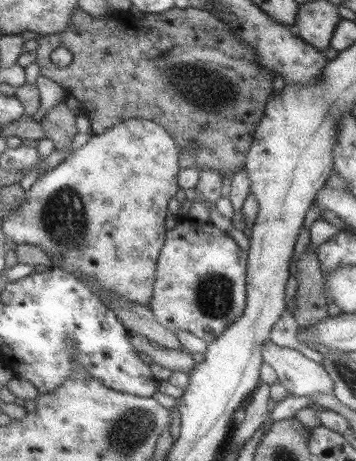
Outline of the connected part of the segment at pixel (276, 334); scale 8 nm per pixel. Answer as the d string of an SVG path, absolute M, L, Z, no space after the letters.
M284 309L278 322L275 322L270 329L269 340L276 344L276 346L282 346L282 348L292 348L292 350L298 350L300 354L304 354L306 358L314 360L314 362L322 363L322 355L316 351L304 346L302 342L297 340L298 324L293 318L289 310Z

